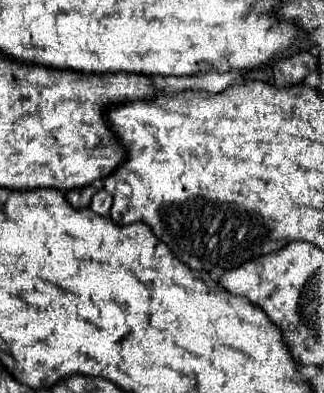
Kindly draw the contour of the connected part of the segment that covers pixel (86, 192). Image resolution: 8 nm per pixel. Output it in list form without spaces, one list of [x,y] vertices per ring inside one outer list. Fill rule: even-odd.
[[[86,185],[82,189],[72,189],[66,193],[66,201],[72,205],[72,207],[88,207],[90,203],[90,197],[96,193],[96,187],[94,185]]]

